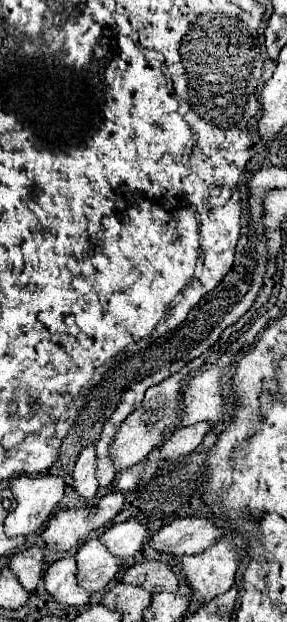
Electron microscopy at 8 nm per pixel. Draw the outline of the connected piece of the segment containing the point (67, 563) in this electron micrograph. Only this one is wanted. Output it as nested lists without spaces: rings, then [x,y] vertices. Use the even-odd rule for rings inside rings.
[[[65,556],[53,562],[45,574],[45,588],[57,602],[63,602],[67,606],[85,606],[91,598],[91,592],[79,588],[75,572],[77,564],[73,556]]]

